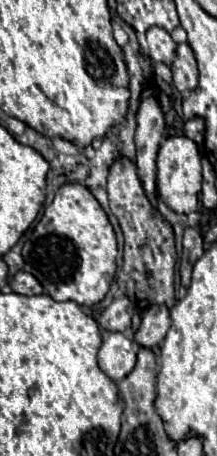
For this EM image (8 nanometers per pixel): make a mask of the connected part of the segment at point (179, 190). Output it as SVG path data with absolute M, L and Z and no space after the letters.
M171 135L159 147L157 157L157 191L161 201L175 213L201 211L199 191L201 191L201 157L195 141L185 135Z

